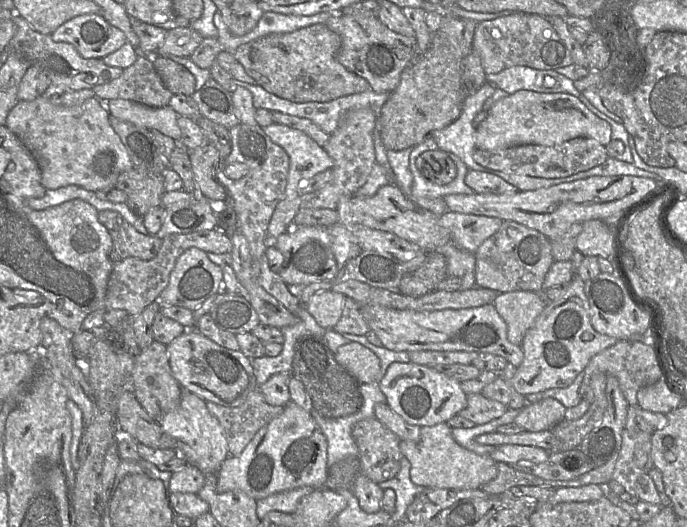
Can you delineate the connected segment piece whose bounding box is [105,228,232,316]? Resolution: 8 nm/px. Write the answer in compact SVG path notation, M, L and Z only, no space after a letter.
M215 228L187 234L170 234L162 239L161 247L153 259L142 260L127 257L114 263L106 289L105 305L112 309L125 310L130 316L140 314L167 287L170 273L174 269L177 259L189 248L199 248L204 252L215 254L230 253L232 250L231 236Z

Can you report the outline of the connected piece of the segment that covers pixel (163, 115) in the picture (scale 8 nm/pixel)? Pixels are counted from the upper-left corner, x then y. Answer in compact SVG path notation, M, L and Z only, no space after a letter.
M112 99L106 103L109 115L139 127L147 128L149 130L158 130L180 144L181 130L177 123L178 114L169 105L164 107L150 107L125 99Z

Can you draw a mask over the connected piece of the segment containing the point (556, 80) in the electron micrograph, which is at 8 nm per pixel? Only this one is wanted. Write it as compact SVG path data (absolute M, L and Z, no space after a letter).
M512 66L496 74L487 74L486 81L495 89L500 88L508 94L519 90L539 93L567 93L581 98L587 108L597 117L608 122L608 117L595 108L583 94L575 88L573 81L555 70L537 70L526 66Z

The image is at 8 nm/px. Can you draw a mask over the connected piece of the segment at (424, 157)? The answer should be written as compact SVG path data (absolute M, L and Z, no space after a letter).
M440 149L422 153L416 159L416 167L423 177L437 185L447 185L457 175L455 163Z

